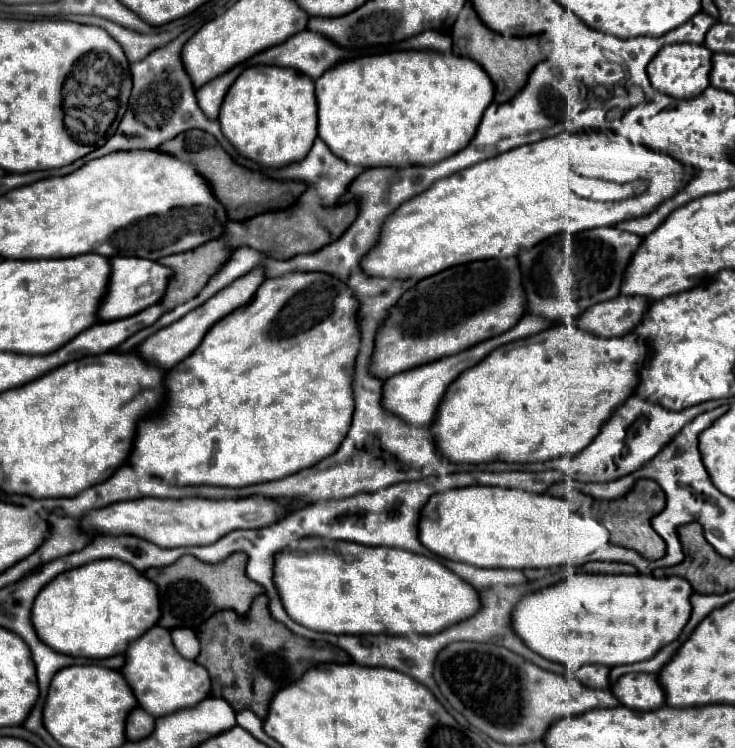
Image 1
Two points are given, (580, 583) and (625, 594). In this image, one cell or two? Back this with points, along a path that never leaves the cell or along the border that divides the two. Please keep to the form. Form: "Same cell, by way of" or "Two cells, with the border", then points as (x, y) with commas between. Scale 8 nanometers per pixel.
Same cell, by way of (624, 585)

